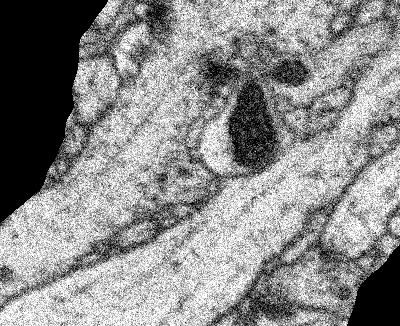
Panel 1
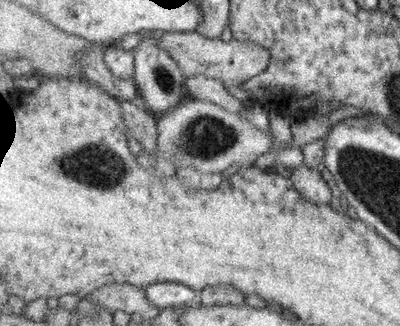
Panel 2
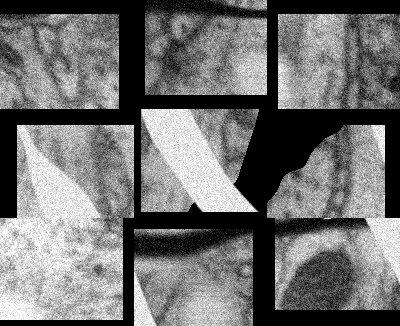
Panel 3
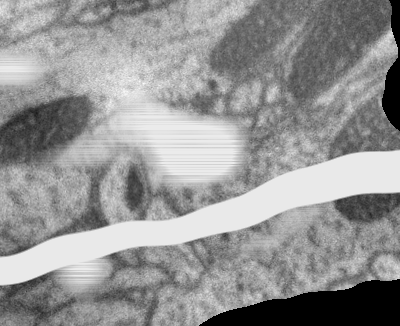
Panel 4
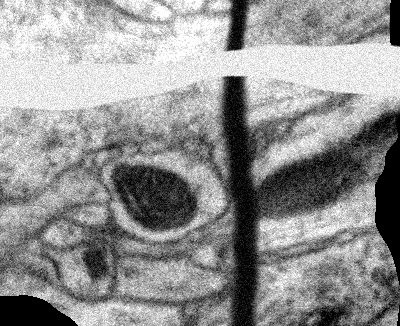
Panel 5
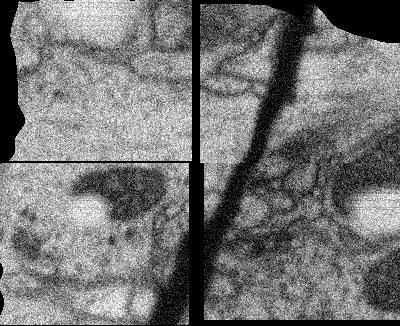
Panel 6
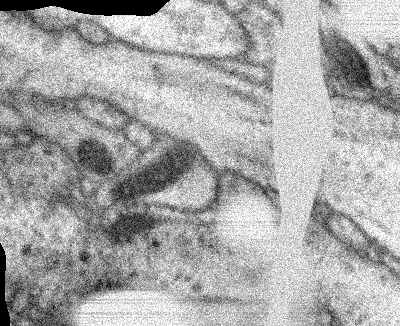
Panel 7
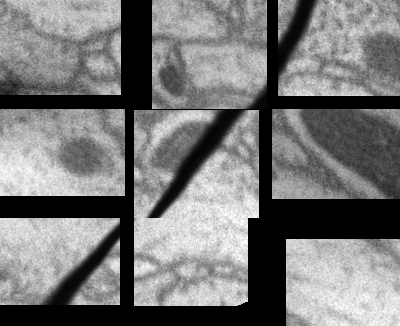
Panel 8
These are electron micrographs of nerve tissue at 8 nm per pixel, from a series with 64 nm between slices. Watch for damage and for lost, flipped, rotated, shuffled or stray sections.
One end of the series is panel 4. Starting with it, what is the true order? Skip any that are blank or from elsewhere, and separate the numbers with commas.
4, 6, 2, 8, 5, 3, 1, 7

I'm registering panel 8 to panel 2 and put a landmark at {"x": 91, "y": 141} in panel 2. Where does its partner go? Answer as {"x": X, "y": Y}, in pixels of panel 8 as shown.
{"x": 77, "y": 132}

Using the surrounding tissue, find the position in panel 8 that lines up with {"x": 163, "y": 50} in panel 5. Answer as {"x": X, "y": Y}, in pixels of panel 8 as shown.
{"x": 139, "y": 223}

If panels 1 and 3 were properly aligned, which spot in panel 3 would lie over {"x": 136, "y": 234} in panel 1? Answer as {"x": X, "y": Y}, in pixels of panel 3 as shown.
{"x": 109, "y": 184}

